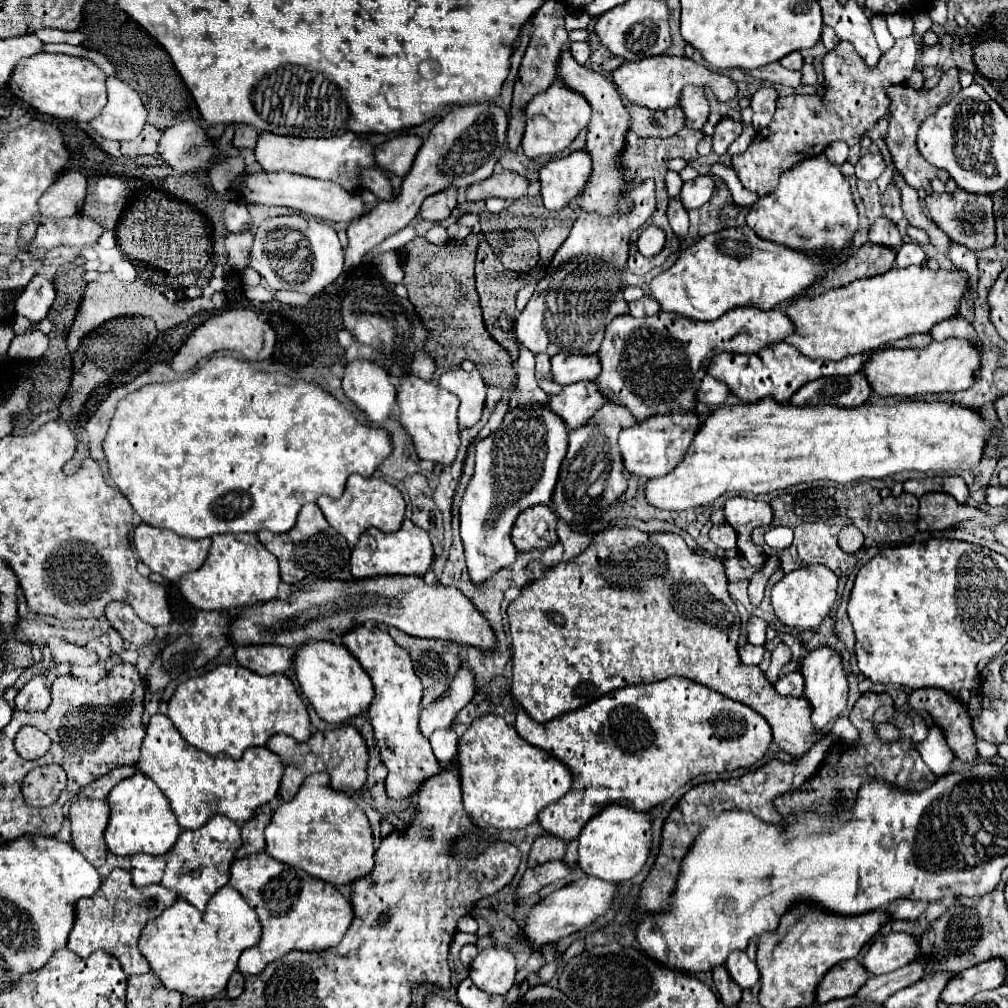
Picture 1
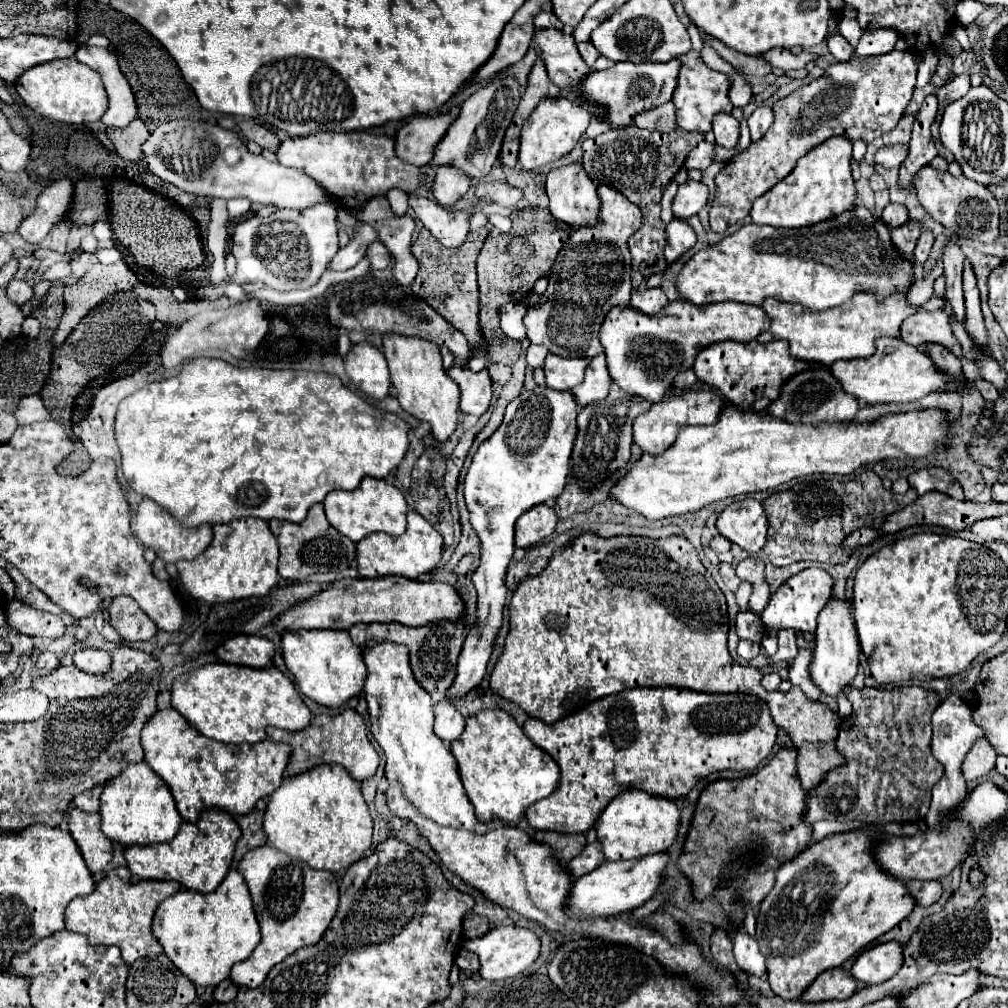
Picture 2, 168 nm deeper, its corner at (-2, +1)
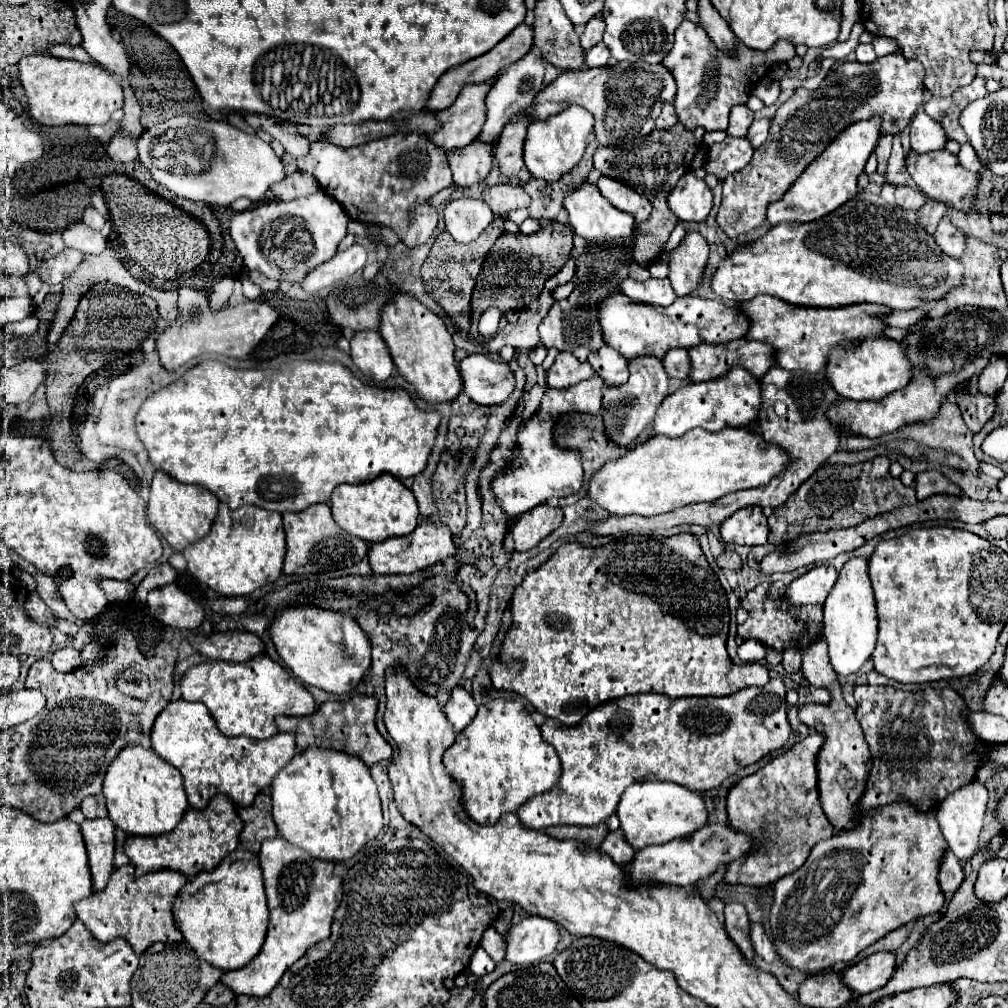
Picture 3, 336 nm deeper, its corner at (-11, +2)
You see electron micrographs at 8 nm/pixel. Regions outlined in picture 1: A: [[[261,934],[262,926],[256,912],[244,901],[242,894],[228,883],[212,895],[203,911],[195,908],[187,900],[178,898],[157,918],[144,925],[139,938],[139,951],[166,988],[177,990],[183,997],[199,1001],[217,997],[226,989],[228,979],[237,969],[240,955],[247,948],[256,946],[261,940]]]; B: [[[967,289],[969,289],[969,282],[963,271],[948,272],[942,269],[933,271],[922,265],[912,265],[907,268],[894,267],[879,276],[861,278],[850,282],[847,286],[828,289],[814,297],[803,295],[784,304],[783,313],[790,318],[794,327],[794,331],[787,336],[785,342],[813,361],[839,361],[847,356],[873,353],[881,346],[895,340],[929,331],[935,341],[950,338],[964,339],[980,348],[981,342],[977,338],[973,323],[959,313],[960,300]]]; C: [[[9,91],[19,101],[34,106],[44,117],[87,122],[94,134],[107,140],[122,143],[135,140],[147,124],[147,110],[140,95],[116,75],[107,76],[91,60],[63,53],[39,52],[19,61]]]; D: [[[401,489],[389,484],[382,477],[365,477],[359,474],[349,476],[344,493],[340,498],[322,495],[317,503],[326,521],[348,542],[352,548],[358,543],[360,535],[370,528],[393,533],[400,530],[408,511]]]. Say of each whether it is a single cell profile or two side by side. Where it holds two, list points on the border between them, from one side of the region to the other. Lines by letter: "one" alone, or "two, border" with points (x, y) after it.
A: one
B: two, border (958, 313), (937, 322), (931, 330)
C: two, border (107, 77), (105, 79), (106, 102), (100, 112), (88, 122)
D: one

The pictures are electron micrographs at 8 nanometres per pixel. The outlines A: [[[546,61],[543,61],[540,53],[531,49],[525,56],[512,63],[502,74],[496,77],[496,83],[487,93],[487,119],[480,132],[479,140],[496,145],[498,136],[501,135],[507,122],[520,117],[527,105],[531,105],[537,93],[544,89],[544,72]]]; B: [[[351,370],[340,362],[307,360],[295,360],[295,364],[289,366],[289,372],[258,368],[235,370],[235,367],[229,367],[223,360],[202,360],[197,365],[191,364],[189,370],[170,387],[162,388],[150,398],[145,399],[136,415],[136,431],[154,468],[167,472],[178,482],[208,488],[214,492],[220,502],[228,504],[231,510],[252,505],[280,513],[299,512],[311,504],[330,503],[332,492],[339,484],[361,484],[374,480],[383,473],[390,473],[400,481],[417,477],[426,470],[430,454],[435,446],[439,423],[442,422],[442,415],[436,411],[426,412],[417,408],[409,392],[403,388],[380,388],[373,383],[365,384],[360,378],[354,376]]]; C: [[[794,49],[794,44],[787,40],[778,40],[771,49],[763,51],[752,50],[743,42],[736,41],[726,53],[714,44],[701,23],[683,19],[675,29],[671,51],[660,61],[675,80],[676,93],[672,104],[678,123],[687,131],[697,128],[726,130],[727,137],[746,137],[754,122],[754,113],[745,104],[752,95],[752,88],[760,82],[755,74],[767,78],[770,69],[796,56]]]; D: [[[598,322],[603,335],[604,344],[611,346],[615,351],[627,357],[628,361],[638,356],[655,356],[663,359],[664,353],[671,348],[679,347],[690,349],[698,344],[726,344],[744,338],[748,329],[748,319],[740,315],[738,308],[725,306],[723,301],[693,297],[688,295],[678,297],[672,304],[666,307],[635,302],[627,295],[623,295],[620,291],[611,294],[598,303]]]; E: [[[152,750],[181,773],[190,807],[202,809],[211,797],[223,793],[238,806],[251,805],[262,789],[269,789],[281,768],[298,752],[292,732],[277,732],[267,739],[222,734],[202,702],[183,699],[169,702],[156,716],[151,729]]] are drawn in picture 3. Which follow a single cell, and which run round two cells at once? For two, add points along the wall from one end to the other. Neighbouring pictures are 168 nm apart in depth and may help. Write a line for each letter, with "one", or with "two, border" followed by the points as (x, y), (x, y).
A: one
B: one
C: two, border (744, 105), (735, 105), (730, 110), (726, 129)
D: one
E: one

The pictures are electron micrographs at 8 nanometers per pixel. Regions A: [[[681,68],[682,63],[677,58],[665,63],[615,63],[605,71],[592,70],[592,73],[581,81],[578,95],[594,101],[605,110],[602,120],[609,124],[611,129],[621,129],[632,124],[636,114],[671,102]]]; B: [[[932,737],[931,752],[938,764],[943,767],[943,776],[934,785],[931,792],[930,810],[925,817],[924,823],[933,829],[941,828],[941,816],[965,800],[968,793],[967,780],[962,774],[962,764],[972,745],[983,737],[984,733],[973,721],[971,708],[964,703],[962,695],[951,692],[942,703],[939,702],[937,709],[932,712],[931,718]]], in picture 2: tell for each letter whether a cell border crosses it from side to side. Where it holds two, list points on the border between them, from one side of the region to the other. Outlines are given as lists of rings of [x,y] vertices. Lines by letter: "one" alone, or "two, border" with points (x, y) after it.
A: one
B: one

